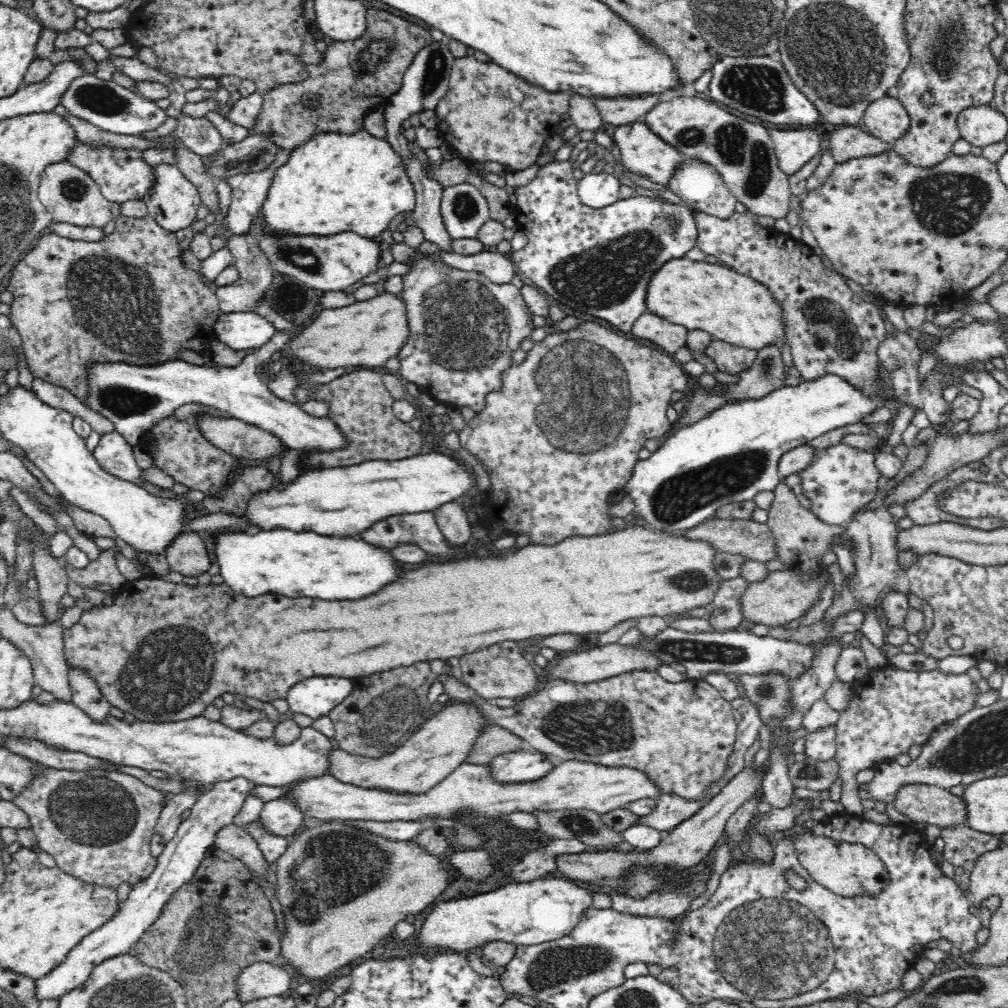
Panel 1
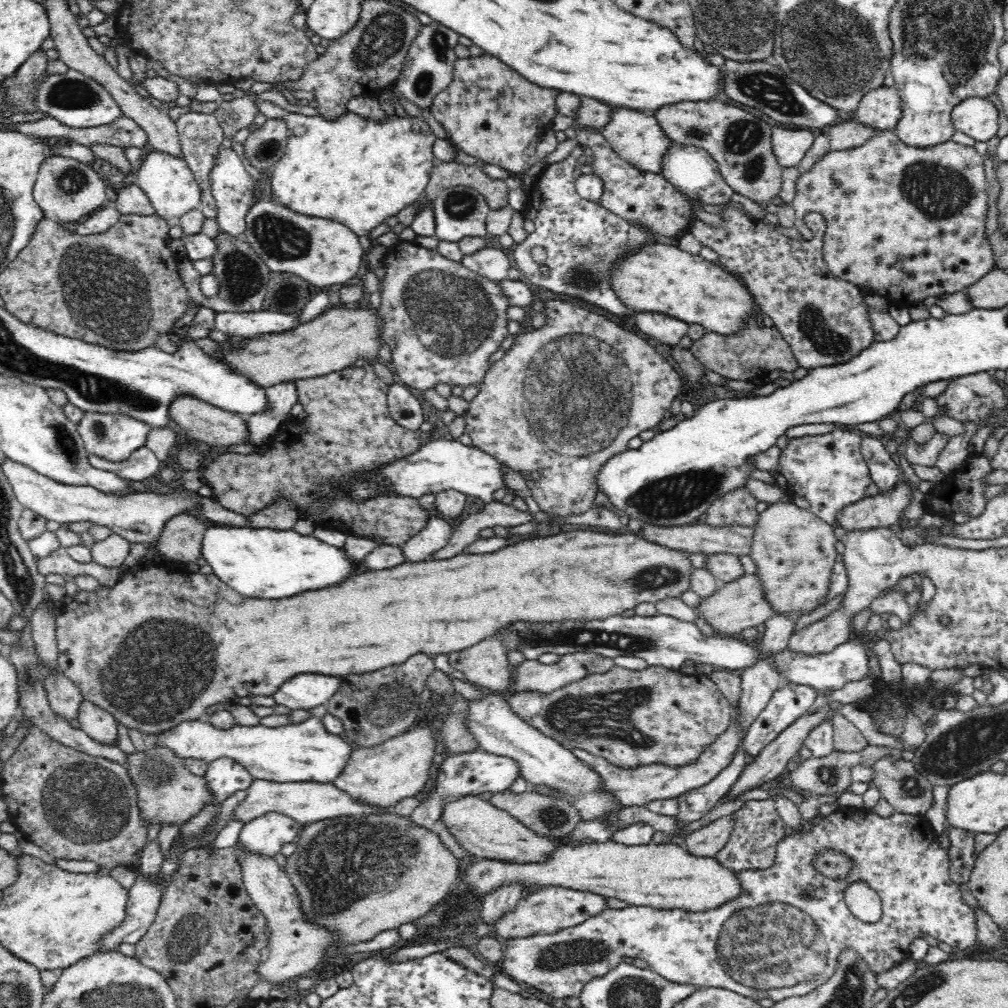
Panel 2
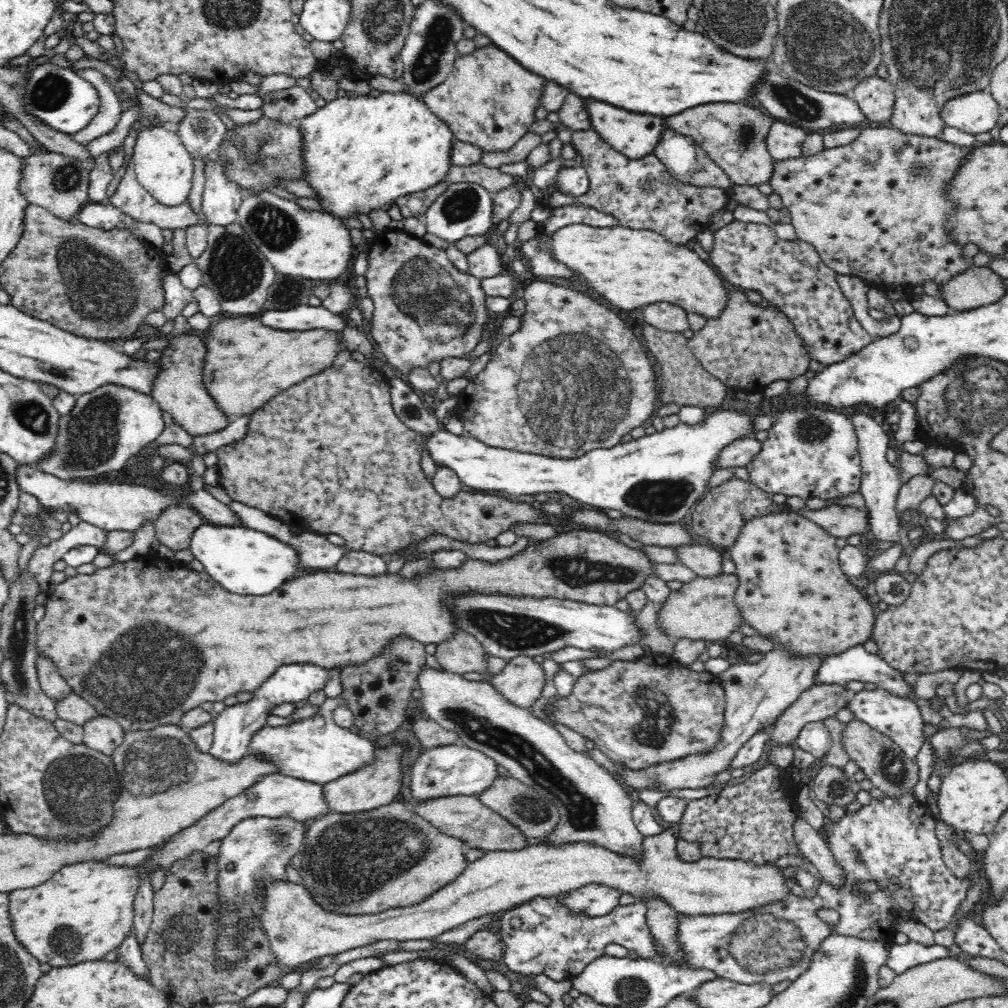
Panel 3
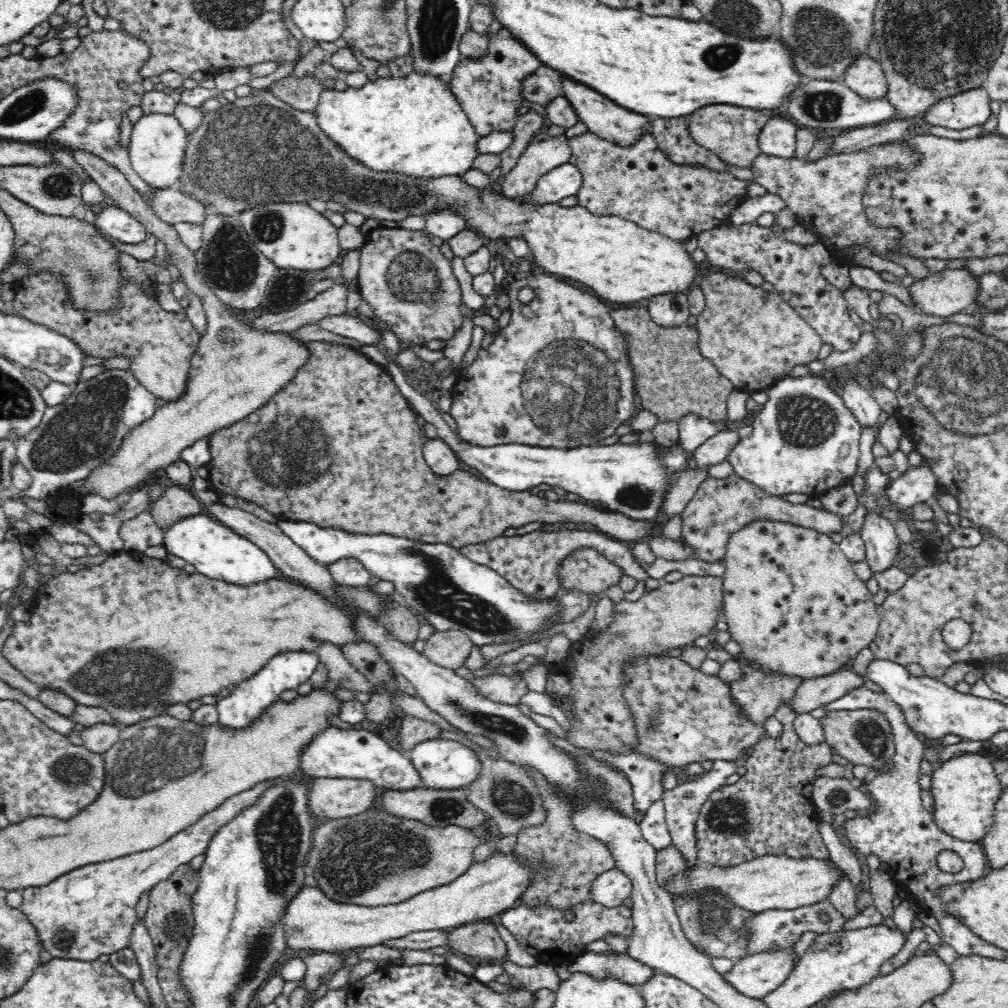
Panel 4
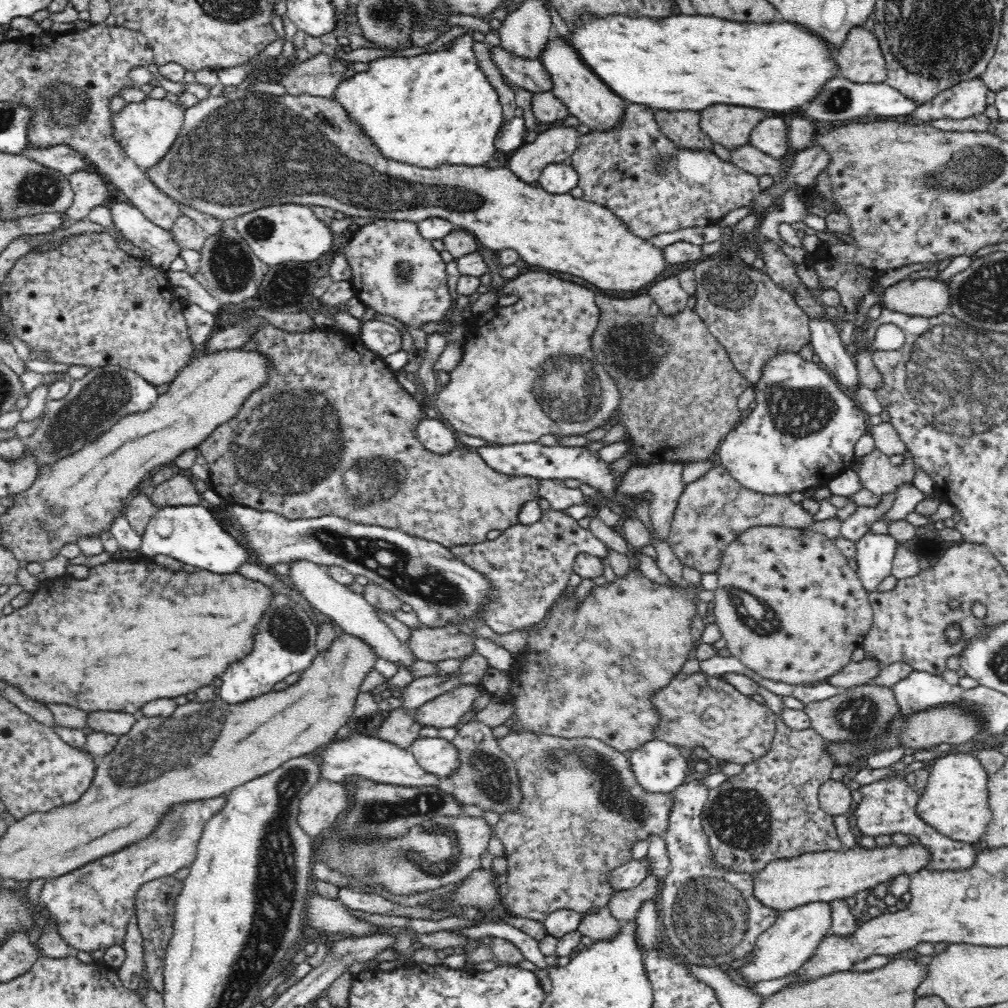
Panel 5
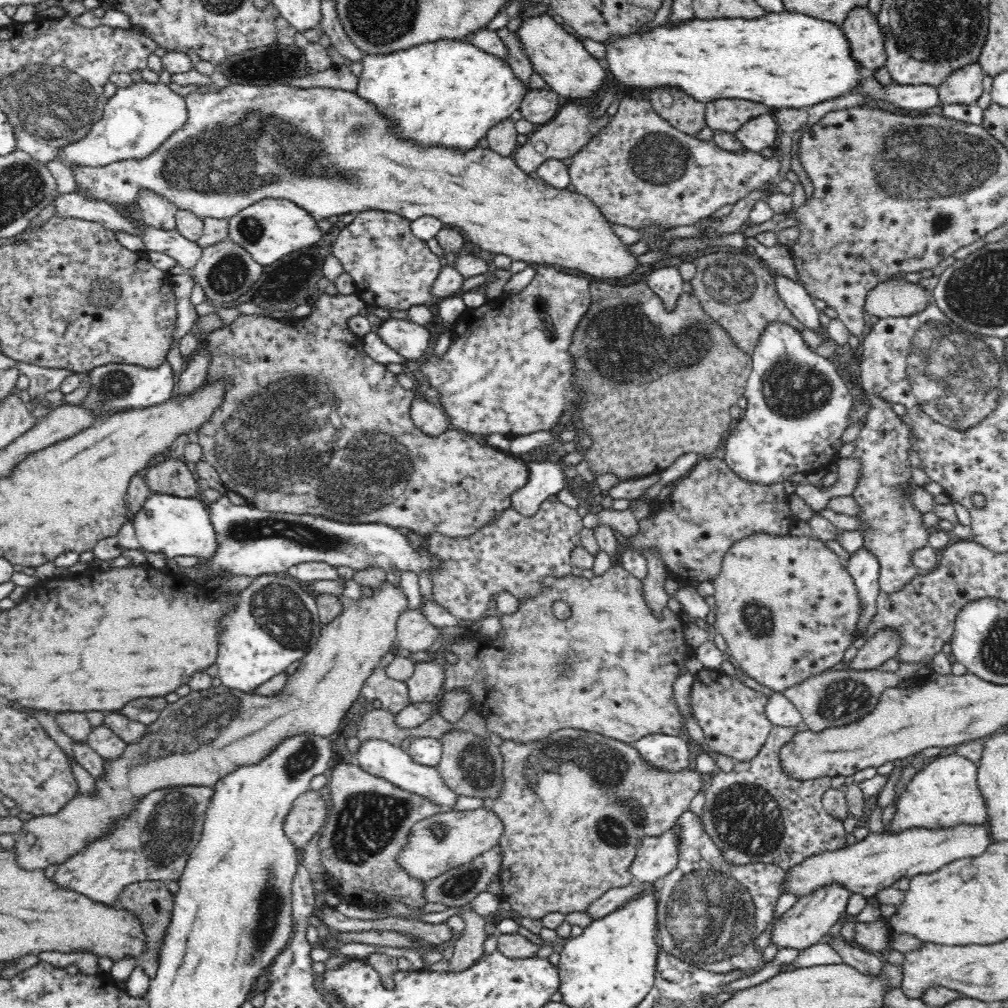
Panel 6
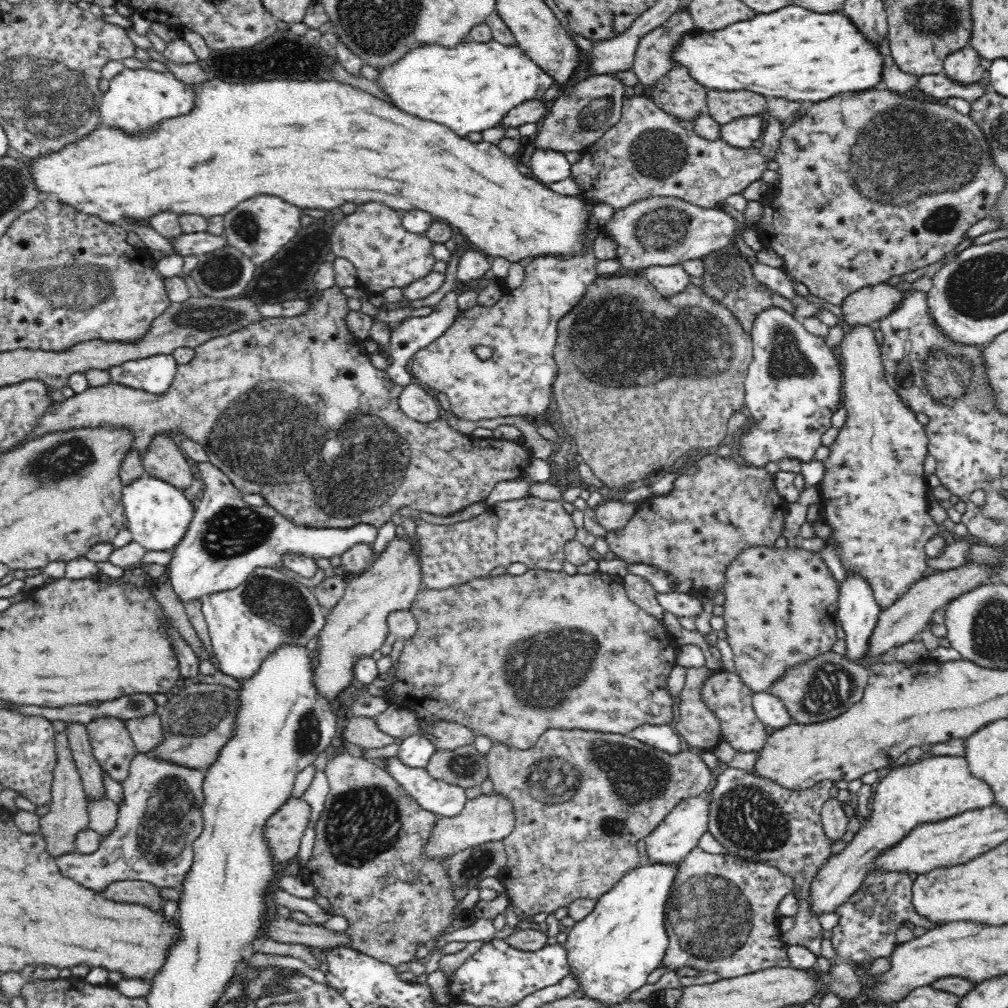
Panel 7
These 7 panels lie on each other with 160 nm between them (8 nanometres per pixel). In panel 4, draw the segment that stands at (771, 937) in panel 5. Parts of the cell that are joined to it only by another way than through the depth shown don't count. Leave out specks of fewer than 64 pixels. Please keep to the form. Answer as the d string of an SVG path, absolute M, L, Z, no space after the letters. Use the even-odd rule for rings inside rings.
M784 949L774 954L754 954L732 963L729 972L722 975L724 981L738 993L763 1000L775 988L778 988L795 968L794 952Z

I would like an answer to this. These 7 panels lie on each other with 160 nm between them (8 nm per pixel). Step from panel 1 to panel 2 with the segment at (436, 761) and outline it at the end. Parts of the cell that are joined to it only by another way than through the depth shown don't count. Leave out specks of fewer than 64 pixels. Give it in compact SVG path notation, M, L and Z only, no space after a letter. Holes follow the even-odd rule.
M424 724L372 748L358 747L350 752L342 774L333 783L351 798L366 804L394 806L404 798L424 794L424 786L430 780L430 768L438 754L438 743L430 725Z

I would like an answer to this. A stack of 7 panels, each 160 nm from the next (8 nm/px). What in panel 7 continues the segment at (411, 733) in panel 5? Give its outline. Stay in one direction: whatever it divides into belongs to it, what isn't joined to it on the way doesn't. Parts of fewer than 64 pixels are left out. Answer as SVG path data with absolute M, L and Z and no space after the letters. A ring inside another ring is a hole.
M354 716L346 722L346 740L364 749L382 748L394 744L394 736L378 728L377 719L368 716Z

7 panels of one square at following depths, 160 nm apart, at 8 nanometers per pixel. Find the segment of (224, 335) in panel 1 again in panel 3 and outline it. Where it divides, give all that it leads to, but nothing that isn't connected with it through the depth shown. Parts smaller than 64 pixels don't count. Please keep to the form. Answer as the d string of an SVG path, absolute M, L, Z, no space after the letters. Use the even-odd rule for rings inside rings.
M296 306L290 310L268 310L258 316L262 325L270 328L302 331L312 328L325 328L326 330L344 330L346 320L322 306Z

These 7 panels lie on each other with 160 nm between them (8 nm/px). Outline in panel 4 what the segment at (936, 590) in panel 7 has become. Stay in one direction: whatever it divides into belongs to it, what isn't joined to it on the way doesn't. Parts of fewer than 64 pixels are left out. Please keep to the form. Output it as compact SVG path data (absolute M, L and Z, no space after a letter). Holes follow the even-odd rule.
M843 667L826 676L805 679L791 700L790 709L796 715L811 713L846 696L848 692L862 685L862 682L863 678L851 671L850 667Z

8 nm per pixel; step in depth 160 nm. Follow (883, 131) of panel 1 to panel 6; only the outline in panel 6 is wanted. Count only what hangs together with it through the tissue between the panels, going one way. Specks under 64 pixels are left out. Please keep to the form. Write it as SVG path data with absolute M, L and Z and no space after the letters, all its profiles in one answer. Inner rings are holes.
M854 8L844 22L844 34L850 42L854 60L858 60L864 70L875 74L885 67L887 54L884 38L887 33L882 26L878 26L877 16L872 16L866 8Z

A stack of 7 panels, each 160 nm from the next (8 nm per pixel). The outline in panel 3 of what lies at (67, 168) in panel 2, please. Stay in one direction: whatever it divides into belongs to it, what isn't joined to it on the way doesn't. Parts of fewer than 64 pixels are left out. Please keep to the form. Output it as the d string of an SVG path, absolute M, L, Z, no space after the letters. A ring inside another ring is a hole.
M48 150L34 153L25 160L21 191L30 204L45 208L61 220L70 221L82 211L82 208L92 202L88 194L90 173L89 163L82 162L80 158L64 156Z

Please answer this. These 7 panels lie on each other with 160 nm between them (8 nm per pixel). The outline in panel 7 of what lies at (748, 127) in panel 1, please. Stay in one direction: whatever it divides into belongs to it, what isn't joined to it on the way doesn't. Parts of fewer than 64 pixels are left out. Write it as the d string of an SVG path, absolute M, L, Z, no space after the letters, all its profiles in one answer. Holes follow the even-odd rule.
M708 91L706 98L707 112L720 126L746 116L766 115L766 98L754 92Z

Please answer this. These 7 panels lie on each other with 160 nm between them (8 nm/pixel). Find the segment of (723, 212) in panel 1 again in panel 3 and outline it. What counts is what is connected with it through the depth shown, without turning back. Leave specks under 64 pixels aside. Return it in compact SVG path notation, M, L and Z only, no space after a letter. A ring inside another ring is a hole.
M665 127L653 152L678 181L696 187L733 186L728 175L690 137Z

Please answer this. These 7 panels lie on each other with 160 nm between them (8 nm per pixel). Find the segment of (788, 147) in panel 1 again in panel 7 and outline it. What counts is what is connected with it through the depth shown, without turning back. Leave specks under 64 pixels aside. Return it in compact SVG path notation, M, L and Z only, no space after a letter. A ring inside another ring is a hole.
M765 114L734 119L721 126L721 139L738 148L750 148L760 140L765 124Z

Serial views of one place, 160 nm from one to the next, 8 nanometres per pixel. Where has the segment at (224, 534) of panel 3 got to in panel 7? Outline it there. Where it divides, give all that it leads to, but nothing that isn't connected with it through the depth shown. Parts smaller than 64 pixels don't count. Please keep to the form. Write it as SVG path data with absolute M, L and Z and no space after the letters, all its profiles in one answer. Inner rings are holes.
M146 474L134 484L124 487L122 502L125 508L125 526L131 532L133 540L146 551L174 550L186 534L196 510L196 501L186 498L182 489Z

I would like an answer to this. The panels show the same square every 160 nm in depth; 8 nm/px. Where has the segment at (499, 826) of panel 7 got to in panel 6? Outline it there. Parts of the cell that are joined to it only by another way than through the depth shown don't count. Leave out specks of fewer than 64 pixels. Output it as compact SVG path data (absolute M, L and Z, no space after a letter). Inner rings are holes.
M483 806L473 811L454 811L446 809L434 816L420 820L412 826L408 836L408 846L398 852L396 863L410 877L426 884L452 868L461 867L480 856L486 850L494 848L504 832L502 821L494 811Z

